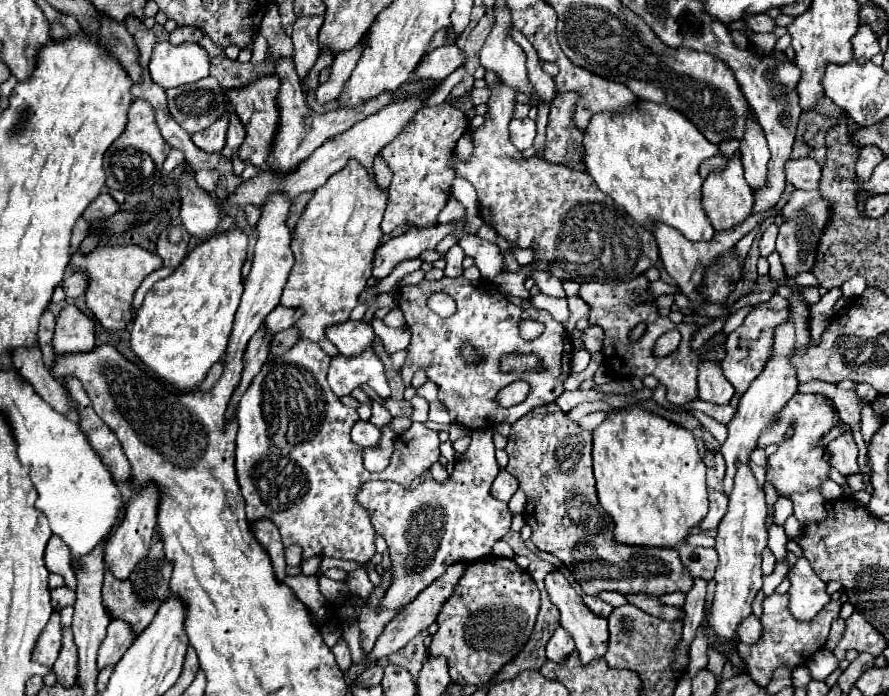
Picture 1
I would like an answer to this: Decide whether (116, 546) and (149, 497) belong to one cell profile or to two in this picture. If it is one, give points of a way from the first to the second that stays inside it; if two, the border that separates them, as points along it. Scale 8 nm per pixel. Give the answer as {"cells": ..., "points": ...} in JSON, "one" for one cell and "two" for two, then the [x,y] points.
{"cells":"one","points":[[119,537],[136,515]]}

